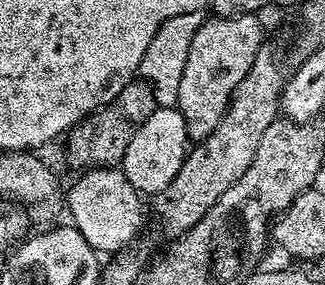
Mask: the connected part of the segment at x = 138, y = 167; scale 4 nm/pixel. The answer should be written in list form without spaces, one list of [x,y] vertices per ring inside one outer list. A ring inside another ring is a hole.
[[[158,106],[150,118],[139,127],[131,144],[124,152],[121,164],[123,173],[129,183],[143,195],[152,195],[165,189],[174,181],[179,167],[185,161],[185,154],[189,147],[186,121],[174,106]]]

